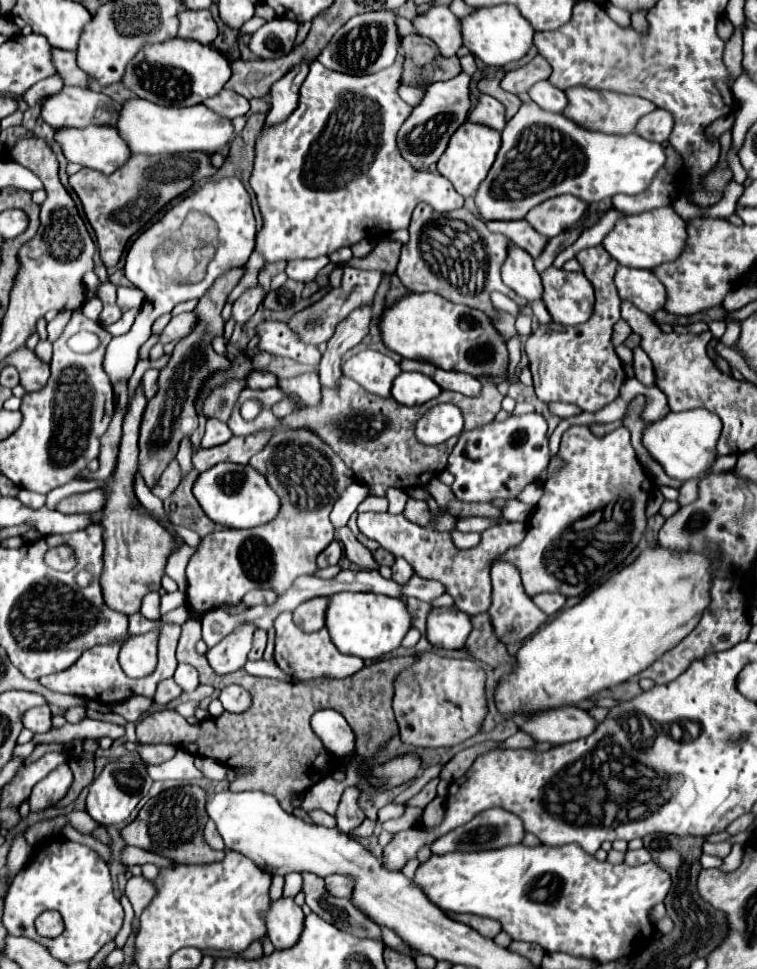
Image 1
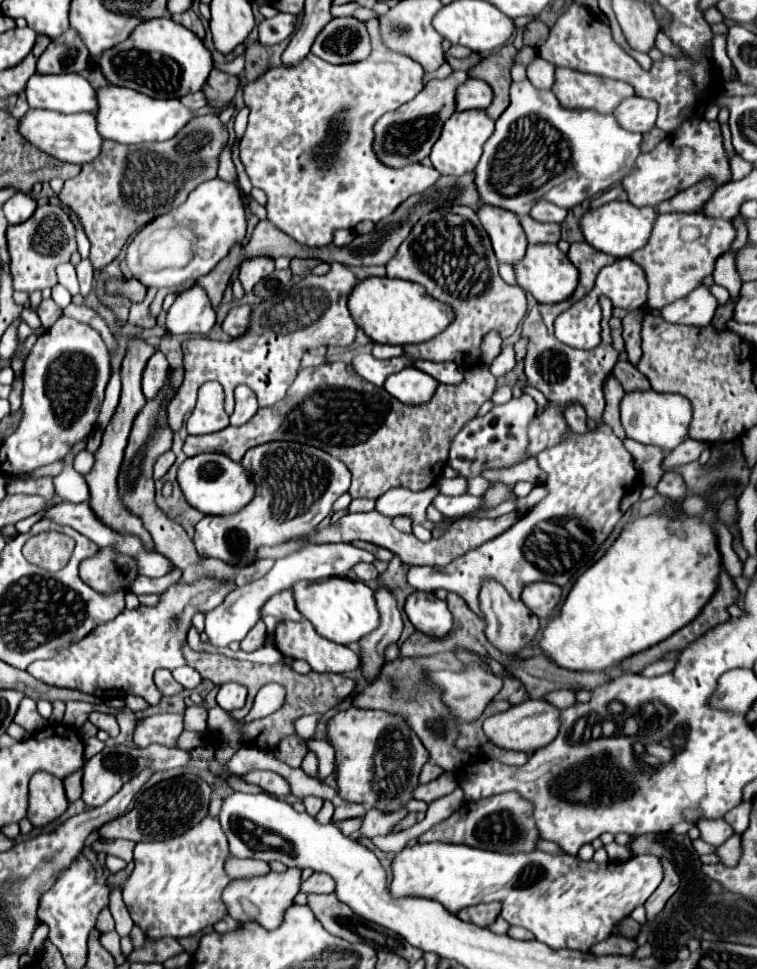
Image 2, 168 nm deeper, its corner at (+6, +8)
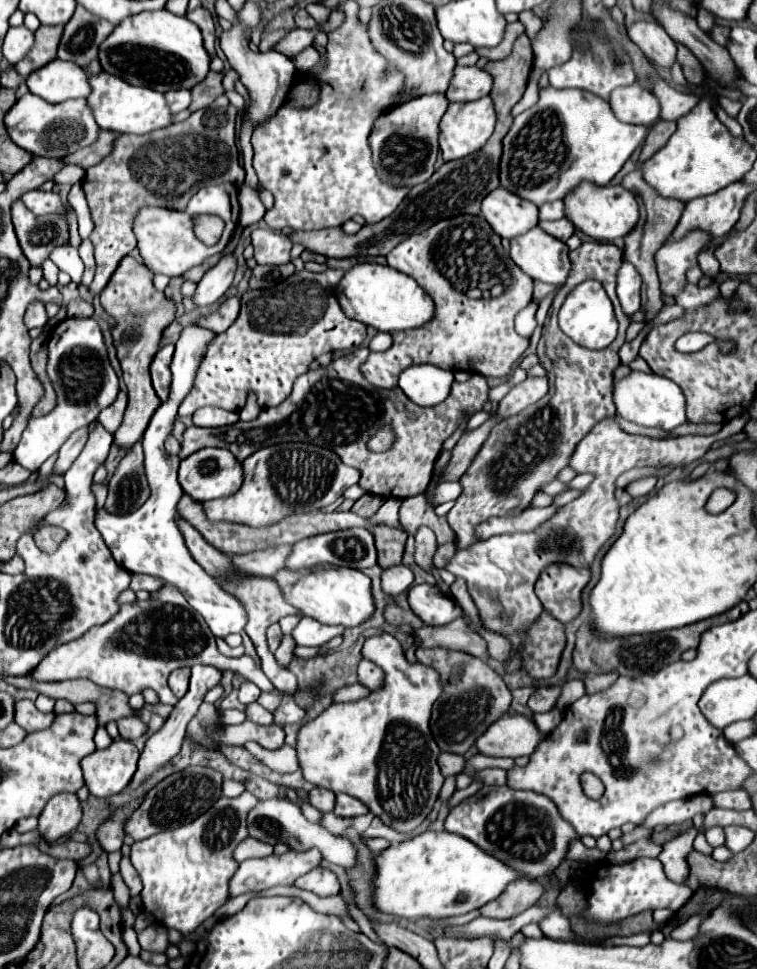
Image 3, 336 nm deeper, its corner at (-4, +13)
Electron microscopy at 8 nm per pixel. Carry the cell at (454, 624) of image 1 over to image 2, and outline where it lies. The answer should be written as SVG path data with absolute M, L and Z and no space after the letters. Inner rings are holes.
M433 592L409 594L403 610L409 622L415 626L415 630L429 636L445 636L453 626L453 618L451 612L447 610L447 602L435 598Z

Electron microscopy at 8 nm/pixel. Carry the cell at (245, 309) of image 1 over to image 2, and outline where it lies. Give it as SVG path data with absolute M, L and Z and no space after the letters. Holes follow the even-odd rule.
M253 256L253 258L243 260L239 266L239 280L241 280L245 292L253 290L253 286L261 278L269 276L273 270L275 270L275 260L269 256Z

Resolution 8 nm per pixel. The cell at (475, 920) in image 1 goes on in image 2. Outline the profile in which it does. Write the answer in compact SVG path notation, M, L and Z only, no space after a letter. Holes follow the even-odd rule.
M491 902L491 904L477 904L477 906L471 906L471 908L465 908L457 916L463 922L473 922L477 926L487 928L487 926L491 926L495 922L499 912L501 912L501 904L499 902Z

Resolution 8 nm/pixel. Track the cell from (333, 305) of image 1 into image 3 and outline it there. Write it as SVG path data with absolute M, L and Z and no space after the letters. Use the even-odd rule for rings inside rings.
M303 269L273 289L243 293L237 321L209 343L195 385L181 403L179 415L193 415L205 405L239 411L245 405L247 391L257 393L261 407L277 407L289 397L293 381L307 373L315 357L339 349L357 349L367 337L367 327L349 319L337 301L335 289L343 275L343 269L323 273Z

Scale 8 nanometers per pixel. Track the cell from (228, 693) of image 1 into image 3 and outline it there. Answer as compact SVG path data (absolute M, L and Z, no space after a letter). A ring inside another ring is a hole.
M245 681L245 683L239 687L239 701L241 701L243 705L255 703L259 695L261 695L261 689L259 689L255 683L251 683L251 681Z

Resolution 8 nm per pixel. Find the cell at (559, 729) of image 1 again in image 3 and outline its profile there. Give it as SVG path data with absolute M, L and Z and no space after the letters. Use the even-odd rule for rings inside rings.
M507 713L477 739L477 749L479 753L491 757L515 759L521 755L531 755L543 737L543 731L531 717L521 713Z

